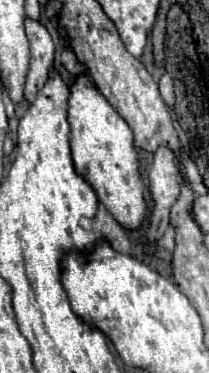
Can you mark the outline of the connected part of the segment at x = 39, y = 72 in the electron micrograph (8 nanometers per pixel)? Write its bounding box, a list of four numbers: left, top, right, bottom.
[24,17,54,101]

